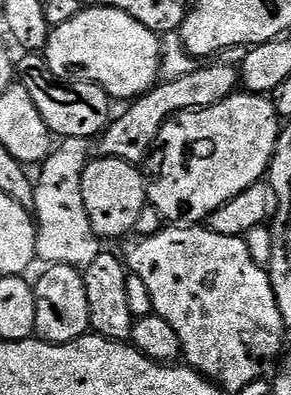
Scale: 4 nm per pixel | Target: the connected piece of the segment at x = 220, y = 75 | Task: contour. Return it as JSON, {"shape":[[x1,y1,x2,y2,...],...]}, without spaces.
{"shape":[[206,63,203,67,196,67,188,75,184,75,184,79,176,79,175,81,162,81,149,89,147,93,140,97,134,98,129,102,127,113,122,113,113,118,110,124,102,130,100,136,97,138,98,144,97,152,104,157,115,157,116,159,124,159,128,163,138,165,145,162,149,157,151,149,154,147,154,141,158,138,158,133,164,127,164,123,169,121,171,117,175,117,177,113,185,113,192,109,203,109,204,107,212,107,216,103,220,103,224,99,228,99,239,88,240,73,235,66,225,63,219,65,210,65,214,63]]}

